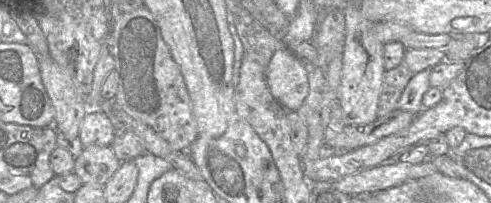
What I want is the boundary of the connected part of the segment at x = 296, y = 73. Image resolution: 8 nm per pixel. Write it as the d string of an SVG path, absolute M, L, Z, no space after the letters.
M286 45L277 50L265 78L273 97L287 110L297 110L309 92L308 71L304 62Z

